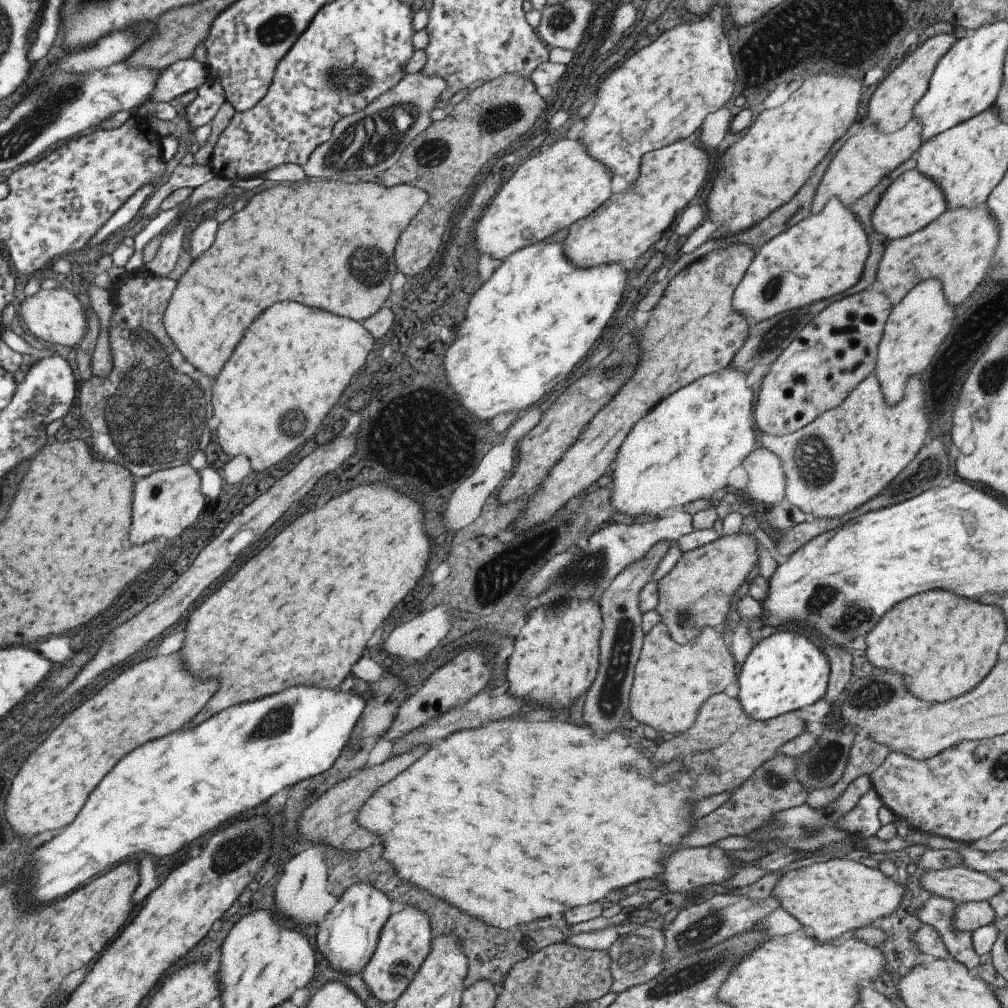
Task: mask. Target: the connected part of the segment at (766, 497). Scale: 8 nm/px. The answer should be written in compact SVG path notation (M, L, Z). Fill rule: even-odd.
M755 445L740 466L747 474L745 487L741 490L745 501L759 502L768 508L785 500L786 476L782 462L768 448Z

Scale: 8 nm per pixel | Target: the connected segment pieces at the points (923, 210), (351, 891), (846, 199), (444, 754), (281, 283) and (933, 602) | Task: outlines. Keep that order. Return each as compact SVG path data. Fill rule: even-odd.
M913 169L901 173L889 184L873 207L869 222L871 231L884 236L889 242L917 232L945 210L947 208L942 190L934 181Z
M355 883L347 887L345 894L337 898L325 920L322 920L313 934L313 946L318 958L325 958L327 964L347 976L359 974L375 950L381 927L392 915L389 900L381 890L365 883Z
M913 117L903 128L892 133L882 133L873 124L864 123L859 132L855 132L841 144L841 148L829 161L812 196L810 214L817 214L831 197L837 197L845 207L850 207L867 194L881 178L887 176L911 155L915 155L921 144L920 132L920 122Z
M521 719L491 721L472 729L452 732L451 735L435 741L421 754L421 757L389 782L382 784L365 800L357 811L356 823L376 839L379 836L383 838L381 850L385 848L385 852L381 852L381 856L391 864L391 868L399 878L415 884L417 888L425 890L435 898L445 898L447 904L455 906L457 910L461 910L471 918L481 920L485 925L499 929L515 928L518 924L539 918L561 916L566 910L575 906L583 906L595 901L607 905L637 880L648 880L658 874L661 854L665 850L671 850L671 846L679 842L683 832L689 830L691 824L687 820L689 808L685 808L687 792L693 790L693 780L697 780L698 773L705 768L707 756L697 752L697 756L685 756L685 760L673 760L673 764L665 764L665 768L651 768L649 762L645 760L645 754L648 752L643 743L629 742L627 746L619 746L609 738L593 737L586 727L577 728L559 721L533 722L528 719L523 722Z
M301 180L297 186L261 190L231 218L218 224L213 244L194 258L177 280L165 310L165 328L169 328L173 344L177 344L177 350L189 364L213 378L251 320L275 302L295 300L354 321L366 319L389 296L389 282L395 272L393 246L427 199L425 191L412 184L386 187L363 180L353 184L341 180Z
M925 592L891 608L864 639L865 658L871 666L885 668L888 673L897 673L907 679L904 686L919 700L942 703L975 688L996 663L999 646L1005 640L1004 616L1000 608L993 605L955 598L947 592Z

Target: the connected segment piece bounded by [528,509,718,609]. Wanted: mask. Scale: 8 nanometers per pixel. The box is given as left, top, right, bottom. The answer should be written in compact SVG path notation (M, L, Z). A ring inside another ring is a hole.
M669 509L659 516L647 519L636 519L632 524L609 524L586 534L587 548L584 554L577 554L579 548L569 546L567 550L557 553L543 567L537 568L537 576L528 582L528 604L535 609L556 603L567 603L575 598L578 601L599 599L604 588L611 584L625 567L639 561L658 540L669 540L672 543L661 560L657 562L649 581L657 582L677 562L681 553L705 546L718 537L712 529L693 531L692 516L681 509Z

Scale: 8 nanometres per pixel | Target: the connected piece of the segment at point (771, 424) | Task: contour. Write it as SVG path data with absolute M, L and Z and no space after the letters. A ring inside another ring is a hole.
M871 286L869 289L845 296L840 300L825 303L824 309L819 314L814 315L814 317L807 320L807 322L803 321L803 323L797 327L797 334L793 340L791 340L791 342L779 353L771 363L768 371L764 374L764 377L761 379L757 400L755 400L755 403L752 406L752 417L755 426L757 426L760 432L774 437L788 435L789 433L795 432L797 429L803 428L806 424L809 424L809 422L816 416L819 416L822 412L828 411L829 409L835 408L838 404L841 404L841 401L845 400L845 397L872 372L876 359L877 345L880 341L885 321L887 320L892 306L893 305L890 304L887 298L875 289L874 286Z

